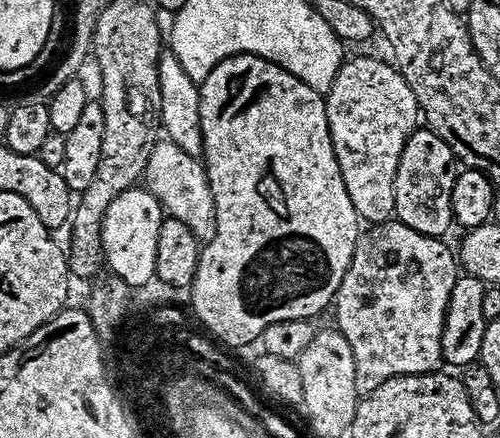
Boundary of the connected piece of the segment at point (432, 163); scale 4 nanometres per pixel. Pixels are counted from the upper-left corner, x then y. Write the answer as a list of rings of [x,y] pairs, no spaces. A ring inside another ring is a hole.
[[[426,128],[413,132],[404,148],[398,176],[396,178],[395,216],[414,231],[443,238],[453,227],[455,219],[452,208],[452,194],[456,173],[448,172],[453,164],[453,152],[440,133]]]

